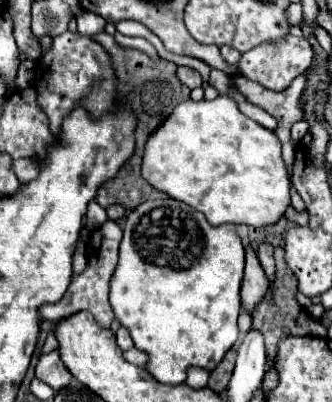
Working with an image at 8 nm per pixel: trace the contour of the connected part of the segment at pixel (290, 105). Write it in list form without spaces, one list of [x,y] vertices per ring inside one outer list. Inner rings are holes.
[[[304,75],[296,77],[292,81],[292,85],[284,91],[270,91],[270,89],[262,87],[260,83],[248,81],[246,77],[236,77],[236,85],[250,103],[262,107],[278,121],[278,127],[274,133],[278,135],[278,139],[282,143],[282,159],[288,167],[288,173],[292,173],[294,155],[296,155],[294,151],[298,145],[290,139],[290,127],[302,119],[302,109],[298,105],[298,99],[306,87],[306,77]]]

